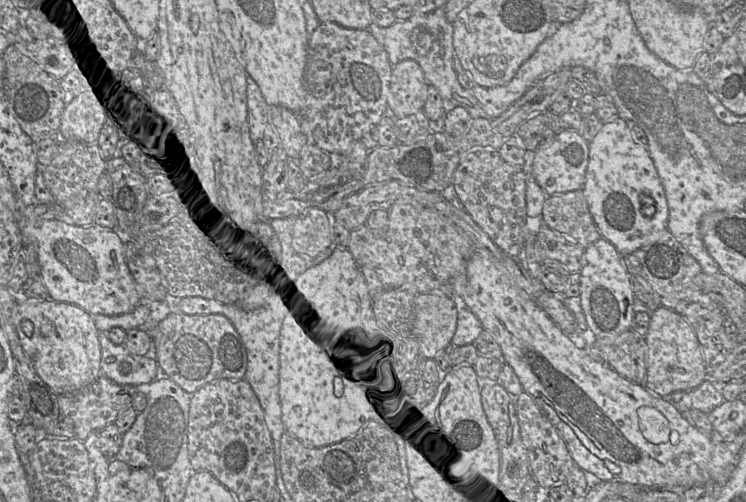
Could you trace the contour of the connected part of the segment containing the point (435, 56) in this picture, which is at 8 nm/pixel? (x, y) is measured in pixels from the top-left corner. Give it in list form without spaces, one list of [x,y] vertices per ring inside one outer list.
[[[445,6],[430,13],[414,13],[406,20],[397,20],[389,27],[371,23],[367,30],[383,46],[390,63],[395,66],[404,60],[416,61],[424,72],[428,85],[434,86],[441,95],[445,113],[456,107],[466,109],[472,118],[485,118],[481,103],[471,89],[461,86],[454,69],[455,50],[453,46],[453,24],[447,20]]]

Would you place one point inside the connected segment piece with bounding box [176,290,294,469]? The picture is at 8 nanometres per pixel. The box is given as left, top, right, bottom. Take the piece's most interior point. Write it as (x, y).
(259, 329)

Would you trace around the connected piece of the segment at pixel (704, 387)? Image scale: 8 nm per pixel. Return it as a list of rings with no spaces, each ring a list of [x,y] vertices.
[[[705,379],[698,387],[686,391],[679,401],[674,401],[678,409],[684,413],[698,409],[710,413],[725,400],[722,394],[725,383]]]

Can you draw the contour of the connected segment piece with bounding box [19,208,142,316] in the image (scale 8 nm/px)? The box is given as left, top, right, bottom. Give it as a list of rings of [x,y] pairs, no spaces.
[[[19,210],[25,242],[35,243],[40,275],[50,299],[77,305],[91,315],[126,314],[141,304],[142,297],[126,260],[126,245],[114,229],[96,223],[91,226],[68,224],[58,219],[27,222]]]

